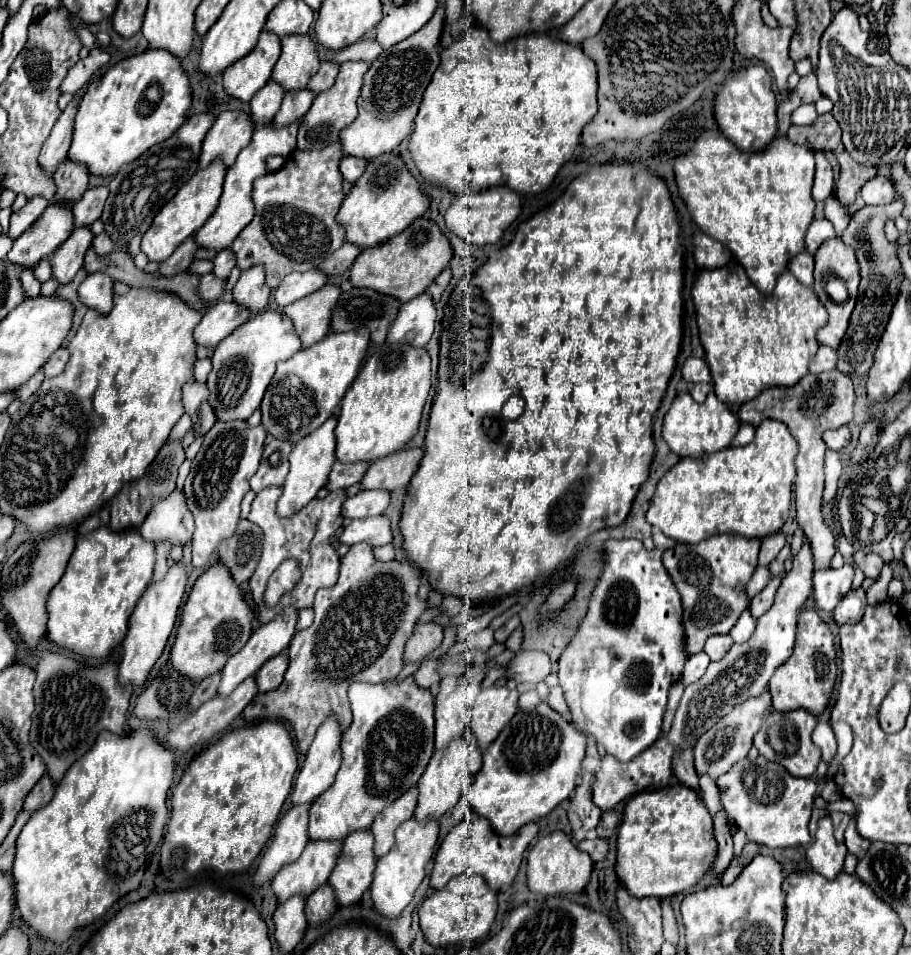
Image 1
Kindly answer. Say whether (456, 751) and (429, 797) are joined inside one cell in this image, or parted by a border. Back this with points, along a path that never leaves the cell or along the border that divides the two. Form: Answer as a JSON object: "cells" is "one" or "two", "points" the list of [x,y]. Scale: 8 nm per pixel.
{"cells":"one","points":[[448,787],[445,798]]}

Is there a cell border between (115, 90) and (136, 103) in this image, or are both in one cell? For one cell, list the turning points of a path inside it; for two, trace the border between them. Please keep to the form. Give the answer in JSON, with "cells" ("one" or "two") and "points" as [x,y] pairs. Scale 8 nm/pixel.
{"cells":"one","points":[[118,94],[129,98]]}

